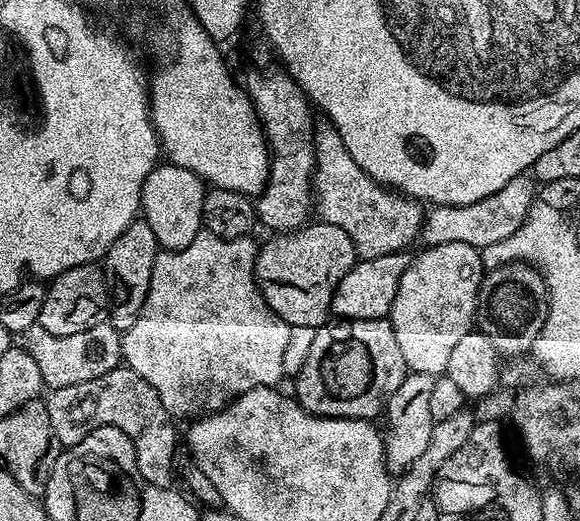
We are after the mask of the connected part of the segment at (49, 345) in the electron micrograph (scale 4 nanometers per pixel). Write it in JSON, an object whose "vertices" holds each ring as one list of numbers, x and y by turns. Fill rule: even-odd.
{"vertices":[[110,323,99,324,90,330,82,330,82,334,50,334,50,330,41,324,30,326,22,334,22,347,34,363,38,365,38,374,42,374,44,388,51,390,62,386,78,386,78,382,90,382,90,378,102,378,102,374,110,374,110,370,121,367,122,353,120,342,122,336]]}

